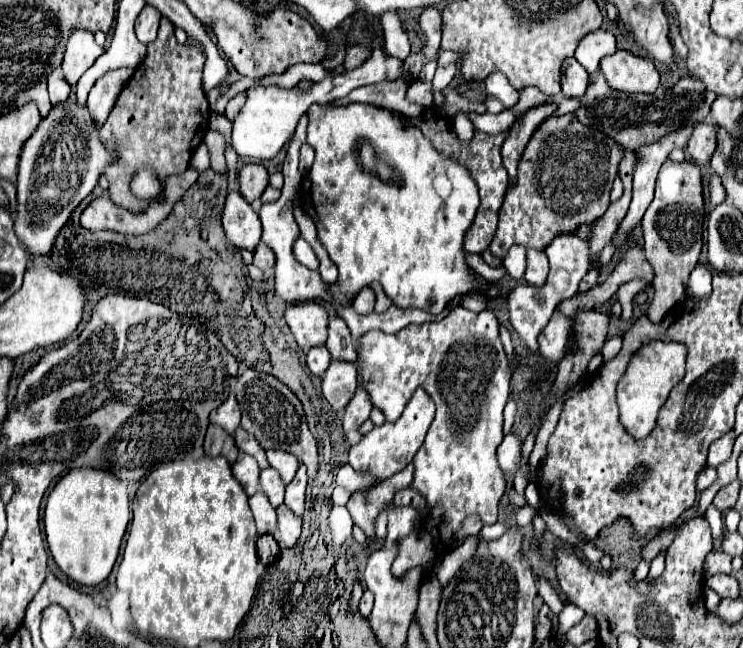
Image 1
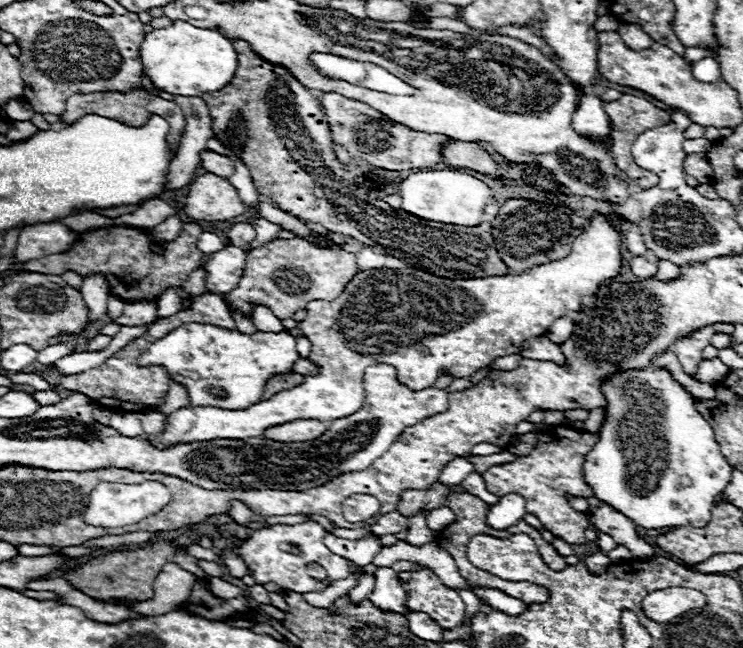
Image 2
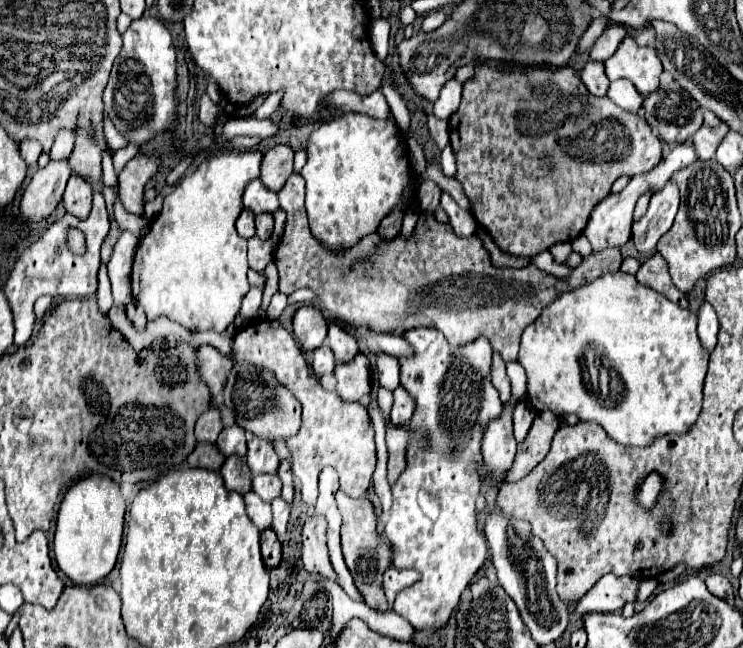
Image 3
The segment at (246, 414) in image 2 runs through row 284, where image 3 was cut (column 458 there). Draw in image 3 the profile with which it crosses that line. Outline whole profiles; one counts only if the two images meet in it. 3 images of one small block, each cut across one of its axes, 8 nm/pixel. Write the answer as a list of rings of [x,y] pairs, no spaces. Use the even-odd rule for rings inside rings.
[[[412,328],[402,338],[414,348],[410,356],[400,358],[400,386],[414,398],[416,410],[408,424],[412,438],[406,448],[406,470],[392,486],[394,504],[386,522],[386,538],[392,548],[392,564],[398,568],[414,568],[422,574],[420,582],[402,590],[396,596],[394,612],[414,626],[414,630],[446,626],[452,610],[460,602],[460,594],[470,584],[472,576],[482,568],[488,556],[488,544],[476,524],[476,500],[482,488],[482,436],[486,426],[500,418],[502,404],[498,390],[490,380],[492,346],[488,338],[476,338],[466,346],[450,346],[434,328]]]

